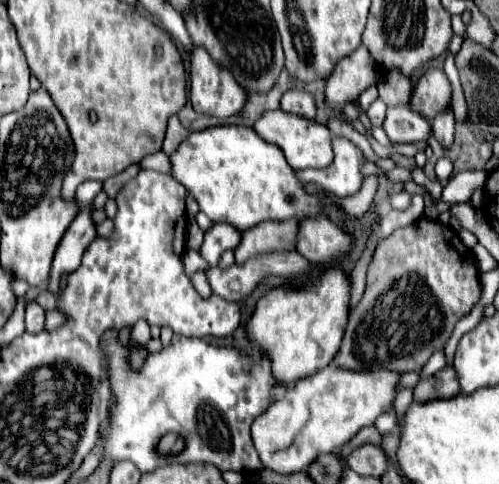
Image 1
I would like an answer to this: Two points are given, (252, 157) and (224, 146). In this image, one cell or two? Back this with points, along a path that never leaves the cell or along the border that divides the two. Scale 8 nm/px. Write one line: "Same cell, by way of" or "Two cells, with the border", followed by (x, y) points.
Same cell, by way of (239, 147)

